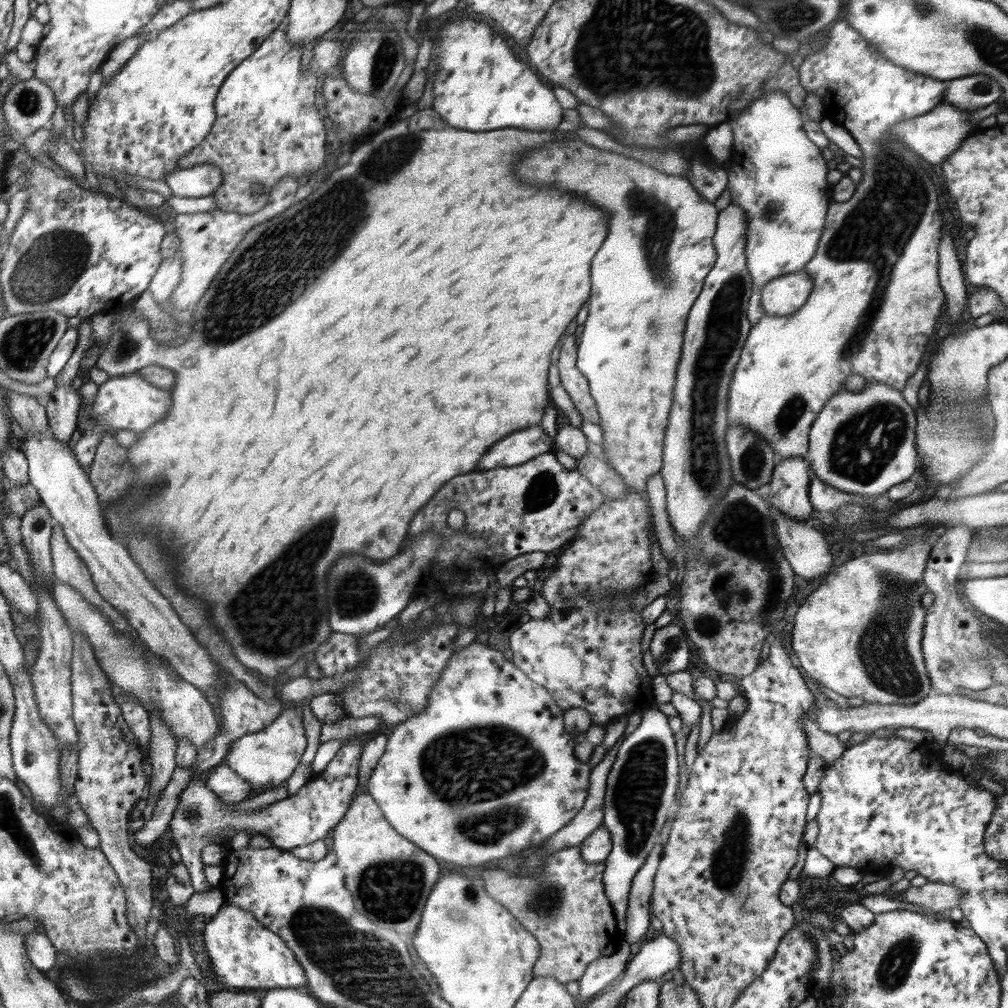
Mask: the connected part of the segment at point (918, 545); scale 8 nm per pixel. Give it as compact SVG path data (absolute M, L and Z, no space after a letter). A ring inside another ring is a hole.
M914 533L911 534L911 542L902 547L895 549L892 553L876 553L864 554L854 557L846 561L842 565L834 566L821 581L816 584L814 590L806 601L799 607L794 616L794 629L792 630L792 648L800 660L800 666L810 674L814 680L818 681L822 686L838 692L840 696L847 698L858 696L862 697L868 703L882 703L885 705L911 705L918 703L922 698L928 696L930 692L931 680L927 674L923 654L921 652L921 639L923 638L924 618L926 610L921 605L921 598L924 593L928 592L926 584L924 584L923 573L927 564L931 547L928 543L919 540Z

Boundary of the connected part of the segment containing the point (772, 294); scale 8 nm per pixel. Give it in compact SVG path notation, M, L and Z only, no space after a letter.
M804 270L778 276L762 288L762 308L766 315L788 316L804 306L812 288L812 279Z

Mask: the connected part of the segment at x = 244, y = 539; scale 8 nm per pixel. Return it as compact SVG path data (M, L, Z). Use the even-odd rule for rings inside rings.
M433 108L409 110L402 120L390 124L356 146L350 162L334 170L330 178L308 198L288 208L288 212L282 212L282 216L272 218L272 222L264 222L248 230L191 311L194 317L198 316L198 320L190 326L192 332L183 338L183 344L159 344L147 326L148 320L132 315L132 307L124 307L120 313L122 319L116 323L116 329L110 334L106 347L101 349L96 364L98 369L117 376L148 366L168 368L175 373L175 386L170 390L170 412L145 433L138 433L138 440L128 448L128 459L136 471L132 490L118 504L101 506L108 529L114 539L124 542L130 530L156 526L162 532L162 542L166 542L170 550L182 558L178 584L182 584L194 597L206 598L210 602L212 616L230 642L234 655L246 667L264 676L279 676L282 668L292 666L308 652L316 654L318 645L331 634L324 578L336 556L356 552L372 561L392 558L402 548L408 525L412 523L416 511L426 505L444 483L475 470L478 459L496 441L521 429L540 425L544 408L553 404L546 382L552 348L556 348L562 332L576 318L578 310L590 296L590 262L608 234L608 214L604 210L572 192L562 192L556 188L536 190L534 186L522 184L514 172L514 166L520 162L526 150L568 140L568 134L562 130L571 130L570 125L540 132L518 128L466 132L442 121L440 130L422 130L418 126L422 116L434 116L436 120L441 120ZM262 368L266 370L266 382L260 378Z

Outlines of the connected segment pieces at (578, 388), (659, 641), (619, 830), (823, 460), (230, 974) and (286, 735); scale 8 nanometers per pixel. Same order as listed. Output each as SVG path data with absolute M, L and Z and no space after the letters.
M574 336L564 338L562 342L562 354L558 360L558 370L562 380L562 388L570 395L572 404L580 412L582 419L596 425L600 422L600 414L597 411L594 399L589 392L589 383L576 367L576 342Z
M676 624L658 626L650 644L652 660L662 674L686 670L690 662L691 649L682 633L682 628Z
M656 705L644 709L641 716L638 727L623 742L618 744L618 753L608 772L604 798L603 823L606 829L610 831L613 848L604 863L603 884L606 897L612 906L622 936L626 936L624 934L624 931L626 931L625 913L627 912L633 877L648 857L649 851L652 850L660 834L660 829L668 820L669 807L672 806L672 802L679 795L678 754L676 753L674 735L668 725L668 717Z
M866 384L865 388L860 392L848 392L846 389L840 390L836 395L831 397L820 413L816 416L815 421L811 425L808 434L809 444L809 467L812 474L816 475L823 483L826 483L843 492L850 492L850 494L864 494L868 496L867 499L874 499L879 502L884 501L884 497L891 486L905 482L916 471L918 467L918 451L916 451L916 434L915 428L917 426L917 419L915 418L915 409L910 407L904 400L903 395L899 390L891 388L886 384Z
M225 904L204 928L208 970L228 990L298 989L306 991L304 969L294 953L275 932L268 930L248 912Z
M296 701L281 702L278 718L255 733L237 738L225 756L225 765L232 768L251 788L282 785L300 764L307 740L304 732L301 706Z

